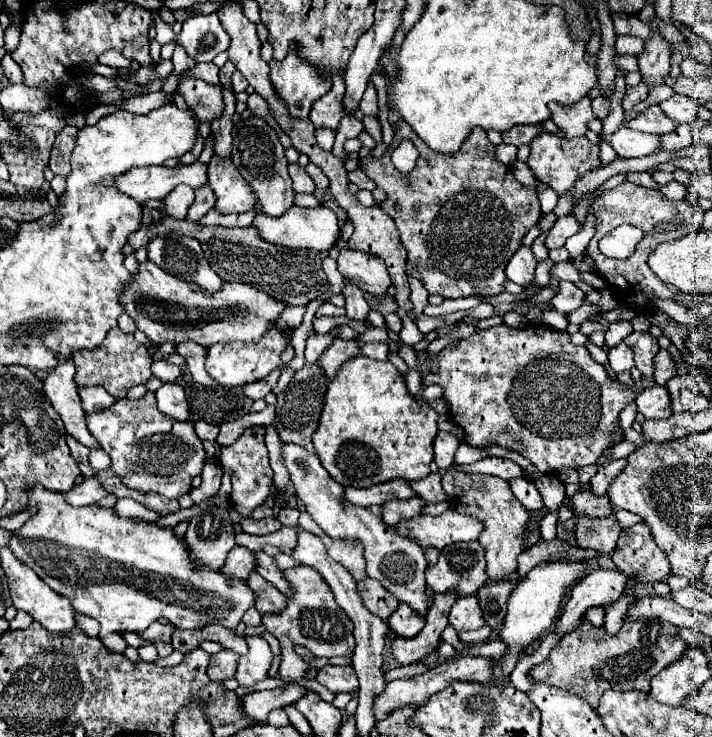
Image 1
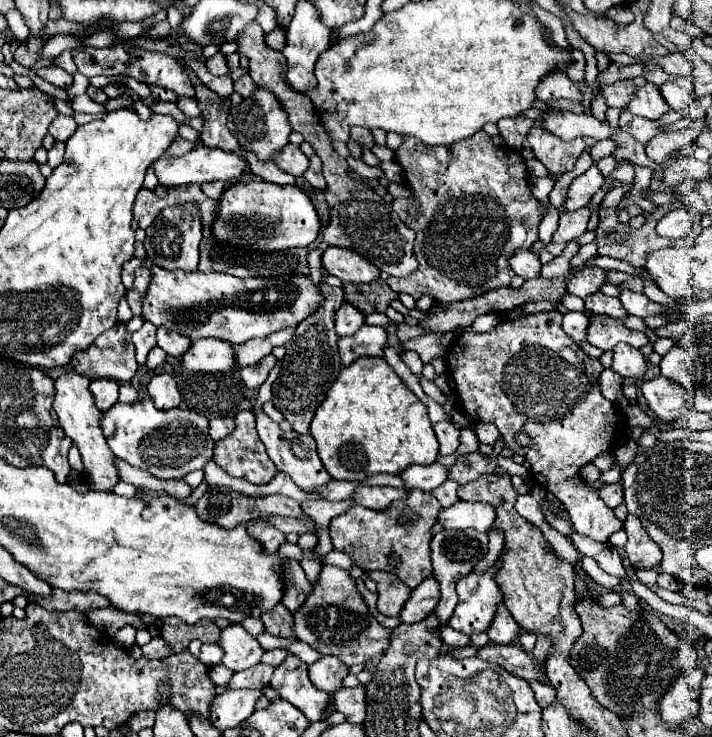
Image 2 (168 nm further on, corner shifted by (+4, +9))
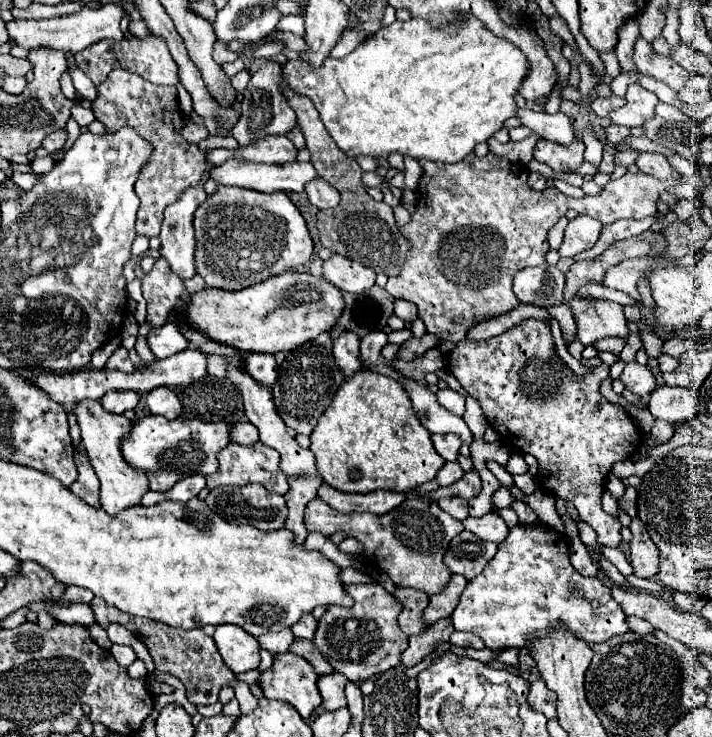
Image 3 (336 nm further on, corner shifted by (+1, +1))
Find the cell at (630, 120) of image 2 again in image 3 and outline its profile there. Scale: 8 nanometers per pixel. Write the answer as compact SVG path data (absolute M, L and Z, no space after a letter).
M608 126L608 128L604 128L604 140L608 140L608 142L612 142L612 144L618 144L618 142L622 142L626 136L630 136L630 128L626 128L626 126Z

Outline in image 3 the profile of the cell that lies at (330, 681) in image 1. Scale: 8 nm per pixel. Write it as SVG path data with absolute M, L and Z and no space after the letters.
M340 672L320 676L318 690L322 694L322 708L324 710L334 712L334 710L340 710L346 706L346 696L344 696L346 682L348 682L346 676L342 676Z

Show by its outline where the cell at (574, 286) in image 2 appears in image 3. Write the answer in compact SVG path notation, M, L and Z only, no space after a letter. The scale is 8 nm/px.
M630 258L620 262L618 266L612 266L606 272L606 278L602 284L614 288L614 290L622 290L626 294L630 294L634 300L640 298L640 294L636 292L636 284L638 280L644 278L646 270L654 270L660 266L674 266L676 262L672 258Z

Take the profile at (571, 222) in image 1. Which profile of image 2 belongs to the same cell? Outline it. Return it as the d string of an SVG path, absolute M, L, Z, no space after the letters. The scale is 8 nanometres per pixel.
M579 208L575 212L563 212L559 216L559 226L553 234L553 242L571 242L573 238L579 238L587 230L589 222L589 210Z

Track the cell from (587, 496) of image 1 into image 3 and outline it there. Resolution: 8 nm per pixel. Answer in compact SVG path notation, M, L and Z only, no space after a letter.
M628 486L624 498L620 500L620 508L622 508L626 514L630 514L632 518L636 516L636 498L638 498L636 488L634 488L634 486Z

